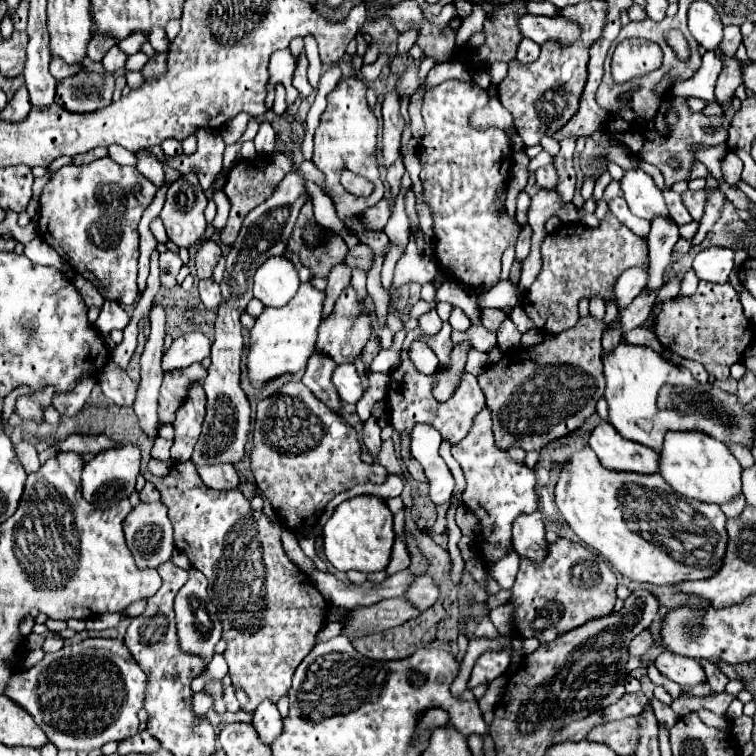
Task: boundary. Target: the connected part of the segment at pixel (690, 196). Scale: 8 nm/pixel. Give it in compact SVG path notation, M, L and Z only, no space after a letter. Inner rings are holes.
M690 189L684 191L682 201L684 201L686 209L690 211L690 215L694 217L694 221L700 221L702 213L704 213L704 201L706 201L704 189L700 189L700 191L690 191Z

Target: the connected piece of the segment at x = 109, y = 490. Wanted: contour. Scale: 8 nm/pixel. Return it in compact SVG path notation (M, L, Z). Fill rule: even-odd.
M128 443L128 445L116 447L116 449L104 451L84 463L82 495L90 505L94 505L98 509L108 509L134 491L134 483L136 483L138 473L140 473L140 447L138 445Z

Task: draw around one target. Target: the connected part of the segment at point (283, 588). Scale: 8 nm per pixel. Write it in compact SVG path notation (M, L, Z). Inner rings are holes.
M192 461L174 463L170 473L164 477L152 475L148 469L144 469L142 475L156 485L162 495L162 503L168 507L178 551L186 553L192 567L200 569L208 579L210 601L218 609L222 639L228 645L224 657L228 659L232 685L244 689L250 697L244 711L252 715L264 699L272 699L276 703L280 695L288 693L296 667L314 647L314 635L322 629L328 617L328 603L324 597L316 587L304 581L302 571L298 571L298 567L294 567L294 563L290 563L282 551L282 523L270 523L264 513L254 511L250 501L240 491L216 491L206 487ZM238 519L244 519L244 529L232 529Z

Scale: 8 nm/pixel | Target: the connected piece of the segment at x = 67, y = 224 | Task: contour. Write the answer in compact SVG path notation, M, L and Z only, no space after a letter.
M110 157L96 159L88 165L64 165L46 185L40 197L38 213L38 233L60 257L64 257L82 277L100 287L104 299L120 301L120 305L130 305L138 299L138 223L144 209L152 203L158 187L144 179L144 175L134 165L118 165Z

